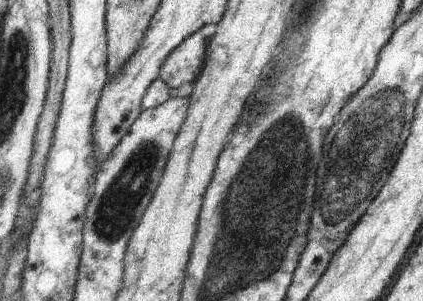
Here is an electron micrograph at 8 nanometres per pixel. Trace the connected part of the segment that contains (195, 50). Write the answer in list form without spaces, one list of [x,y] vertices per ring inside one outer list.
[[[200,32],[187,38],[162,65],[160,79],[170,88],[180,88],[195,82],[207,62],[209,41]]]

